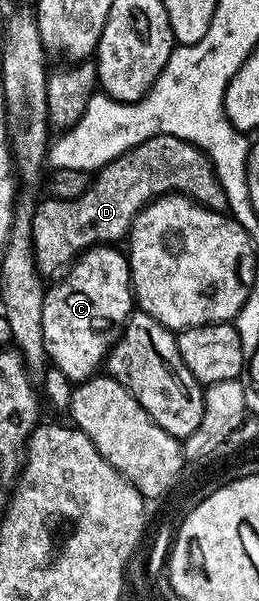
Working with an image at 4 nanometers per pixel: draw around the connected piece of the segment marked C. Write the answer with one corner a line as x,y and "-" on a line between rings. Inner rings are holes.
118,246
90,247
67,268
62,277
56,278
52,283
55,284
52,287
48,286
43,292
43,308
41,309
41,329
47,358
54,367
61,369
65,377
72,381
92,378
104,366
106,357
111,352
111,346
117,342
124,323
133,314
131,264

